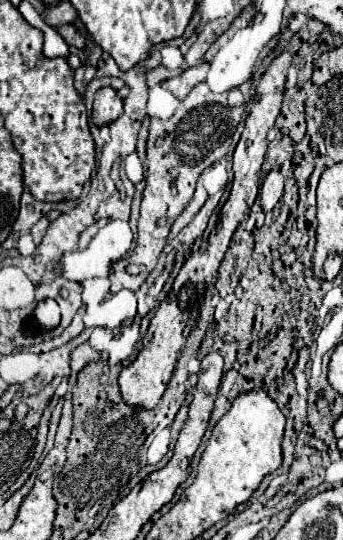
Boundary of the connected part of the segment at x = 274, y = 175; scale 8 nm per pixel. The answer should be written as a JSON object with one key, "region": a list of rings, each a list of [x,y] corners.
{"region":[[[270,171],[263,181],[259,192],[261,209],[267,213],[271,211],[284,193],[285,178],[279,171]]]}

